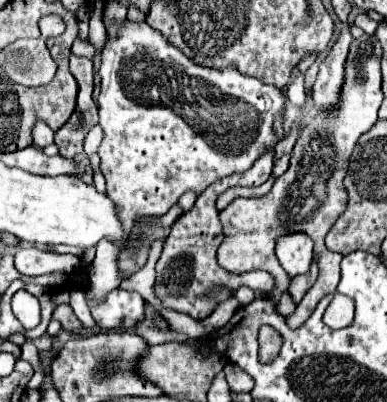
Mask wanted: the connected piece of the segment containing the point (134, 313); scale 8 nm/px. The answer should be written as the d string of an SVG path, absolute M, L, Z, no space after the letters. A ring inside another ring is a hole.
M115 289L99 305L89 301L89 309L95 323L105 331L131 329L135 323L143 321L143 299L135 291Z

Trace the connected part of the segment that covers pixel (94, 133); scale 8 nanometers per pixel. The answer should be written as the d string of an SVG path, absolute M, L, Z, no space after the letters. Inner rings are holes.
M95 125L95 127L87 133L87 137L85 137L85 153L87 153L87 155L97 153L97 149L99 149L99 145L101 145L101 139L103 139L103 131L101 131L99 125Z

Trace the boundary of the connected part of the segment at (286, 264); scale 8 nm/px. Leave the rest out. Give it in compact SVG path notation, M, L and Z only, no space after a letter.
M293 233L277 239L277 257L281 267L289 273L289 277L305 275L311 269L313 259L313 241L303 233Z

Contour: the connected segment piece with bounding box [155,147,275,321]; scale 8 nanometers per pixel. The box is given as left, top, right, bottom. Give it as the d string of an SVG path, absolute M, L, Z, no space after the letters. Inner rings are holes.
M275 147L265 151L247 171L233 173L229 177L223 177L223 179L211 183L199 195L195 207L191 211L187 211L185 215L181 215L177 219L177 223L171 227L171 233L165 239L165 249L163 249L163 253L161 253L159 261L157 261L157 279L155 279L155 295L163 303L165 309L187 313L195 321L203 321L219 305L219 303L213 303L213 301L205 301L205 297L207 297L205 293L209 293L213 289L213 285L223 285L231 293L235 293L239 287L251 287L253 291L263 291L263 293L270 293L273 290L273 276L268 272L256 270L243 273L243 275L225 273L217 265L217 257L215 257L217 255L217 247L221 245L221 239L223 239L219 213L215 209L215 199L225 189L235 187L235 185L257 187L257 185L265 183L269 179L269 175L271 175L273 159L275 159Z

